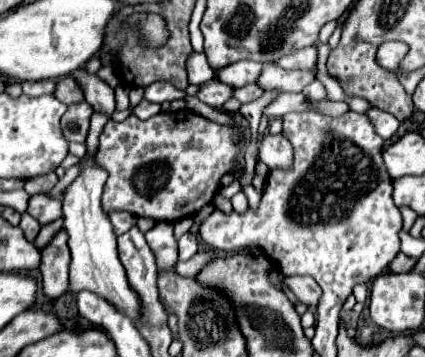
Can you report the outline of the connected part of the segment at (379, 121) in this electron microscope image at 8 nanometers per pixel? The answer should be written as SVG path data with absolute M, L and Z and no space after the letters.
M369 109L367 117L371 119L377 135L381 135L383 139L391 139L395 135L395 131L399 129L399 125L401 125L391 113L387 113L383 109Z

